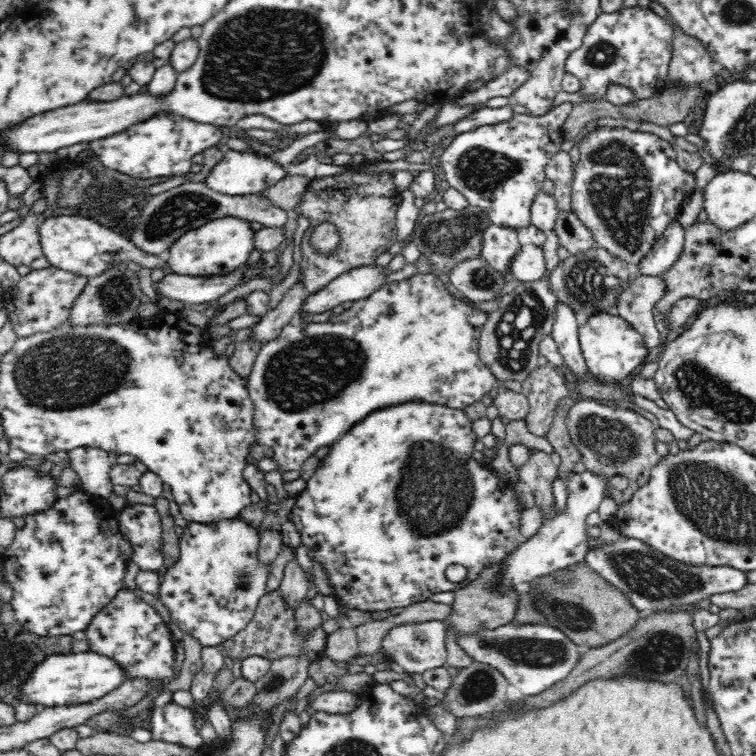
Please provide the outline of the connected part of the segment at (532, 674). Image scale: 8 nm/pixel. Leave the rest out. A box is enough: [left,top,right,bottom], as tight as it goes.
[457,623,581,696]

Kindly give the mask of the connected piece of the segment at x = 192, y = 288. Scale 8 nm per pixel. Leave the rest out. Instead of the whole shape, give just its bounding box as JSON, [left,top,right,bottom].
[153,265,244,305]

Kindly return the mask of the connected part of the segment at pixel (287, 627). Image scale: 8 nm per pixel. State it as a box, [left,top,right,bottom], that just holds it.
[222,588,327,661]

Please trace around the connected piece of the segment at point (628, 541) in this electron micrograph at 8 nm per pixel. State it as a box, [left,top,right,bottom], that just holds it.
[584,537,749,615]

